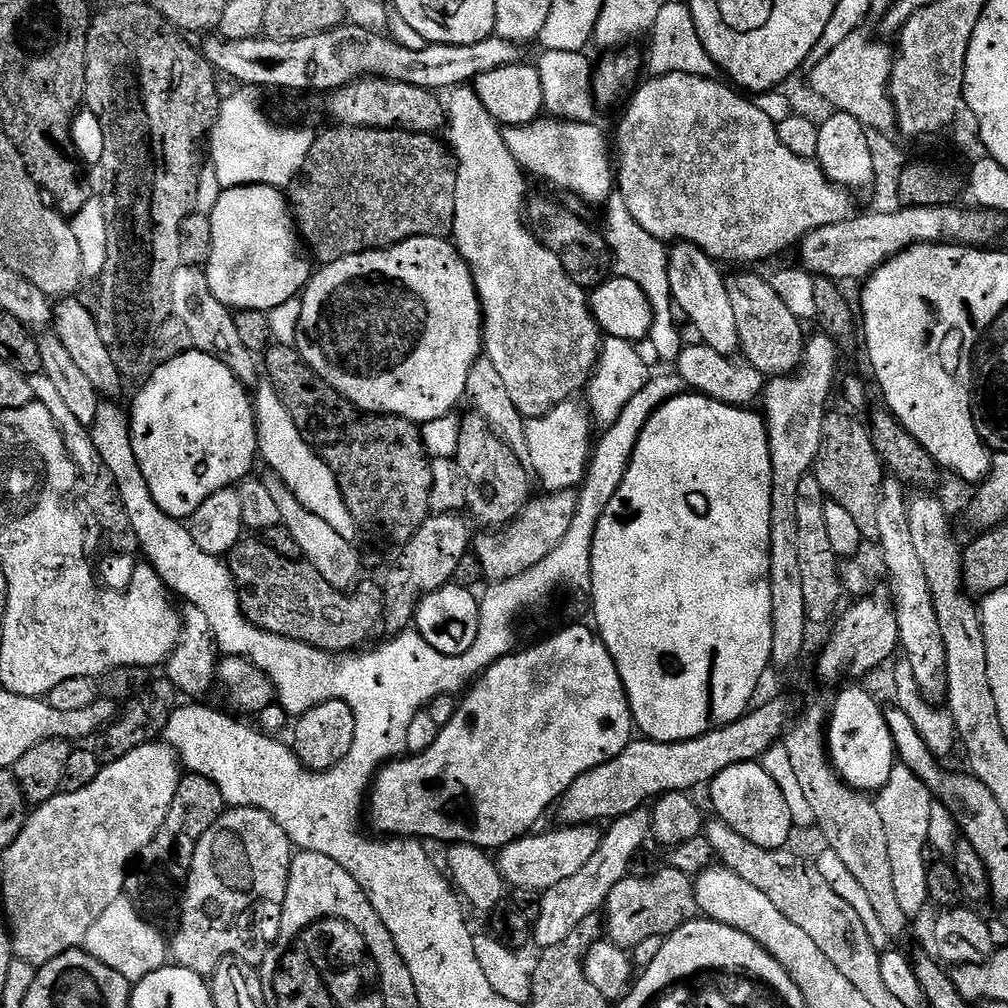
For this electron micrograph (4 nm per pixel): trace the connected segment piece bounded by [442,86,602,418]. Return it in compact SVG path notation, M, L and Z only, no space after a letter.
M461 86L458 88L450 88L447 89L443 93L442 103L444 105L444 114L446 117L446 133L448 132L448 140L447 143L450 145L451 155L454 157L454 163L456 165L456 197L454 198L454 226L452 227L452 236L454 237L454 243L456 249L460 252L460 257L462 257L465 262L468 263L469 268L472 269L472 277L474 278L474 282L476 283L476 292L480 295L480 310L484 314L484 343L482 345L483 351L490 358L490 362L494 362L495 368L498 369L498 375L502 378L503 384L506 386L506 390L510 393L510 398L514 398L514 406L519 410L524 417L526 418L535 418L537 416L544 416L551 408L557 408L559 404L571 401L573 399L572 396L576 391L583 389L585 385L587 385L590 379L590 373L596 367L596 359L600 356L600 345L602 343L602 333L600 331L600 323L592 316L592 306L590 303L590 296L587 291L583 288L579 288L578 285L574 283L574 281L570 278L570 274L566 271L566 269L562 266L562 262L558 258L558 254L554 254L539 240L538 237L533 234L527 223L526 223L526 195L524 196L524 191L527 190L529 181L526 179L526 173L523 168L521 168L520 164L514 158L514 154L510 154L510 148L506 146L506 140L504 138L504 134L501 128L501 125L496 123L496 119L489 114L486 110L486 106L482 106L482 102L478 98L478 94L476 93L475 87L472 86Z

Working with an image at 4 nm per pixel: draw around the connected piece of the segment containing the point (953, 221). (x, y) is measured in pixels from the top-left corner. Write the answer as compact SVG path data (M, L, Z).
M904 206L899 210L901 212L868 212L865 216L856 214L842 222L834 222L834 226L822 226L806 234L798 245L799 263L804 271L811 272L815 277L825 276L837 282L863 282L889 258L906 251L912 244L955 242L965 246L987 245L988 234L993 232L995 220L998 220L997 213L984 210L963 212L960 206Z

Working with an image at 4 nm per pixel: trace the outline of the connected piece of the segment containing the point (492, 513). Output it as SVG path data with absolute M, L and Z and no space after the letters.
M475 414L466 415L460 421L460 429L458 430L458 450L455 454L455 462L460 468L460 472L464 476L466 484L466 505L467 511L472 511L471 519L477 520L488 530L503 529L505 525L511 523L513 519L523 510L525 504L530 500L528 494L528 476L530 480L530 472L526 467L525 461L516 455L516 452L510 450L510 446L506 446L506 442L502 442L502 438L498 438L498 434L494 434L494 430L485 420Z

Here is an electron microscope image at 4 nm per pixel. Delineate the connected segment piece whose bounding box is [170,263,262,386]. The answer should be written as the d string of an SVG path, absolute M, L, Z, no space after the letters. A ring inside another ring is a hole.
M181 263L180 268L174 270L174 279L170 282L170 302L172 316L178 322L182 322L182 326L186 326L195 351L210 354L218 358L218 362L230 366L234 378L238 378L238 382L245 386L255 385L261 379L262 368L258 363L257 353L246 350L238 334L233 309L214 298L214 290L210 290L208 273L203 267Z

